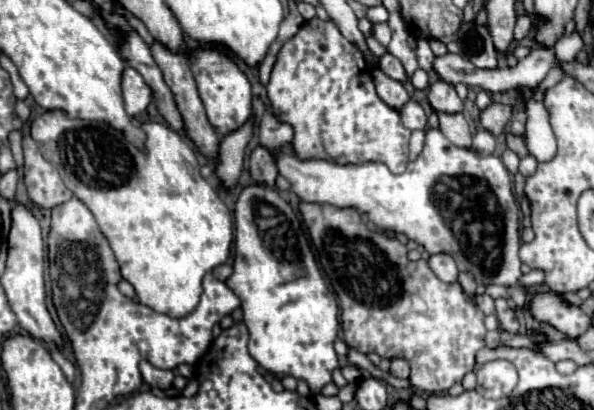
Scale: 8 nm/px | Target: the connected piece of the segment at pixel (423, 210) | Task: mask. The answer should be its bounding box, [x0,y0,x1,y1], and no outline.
[276,129,520,285]

